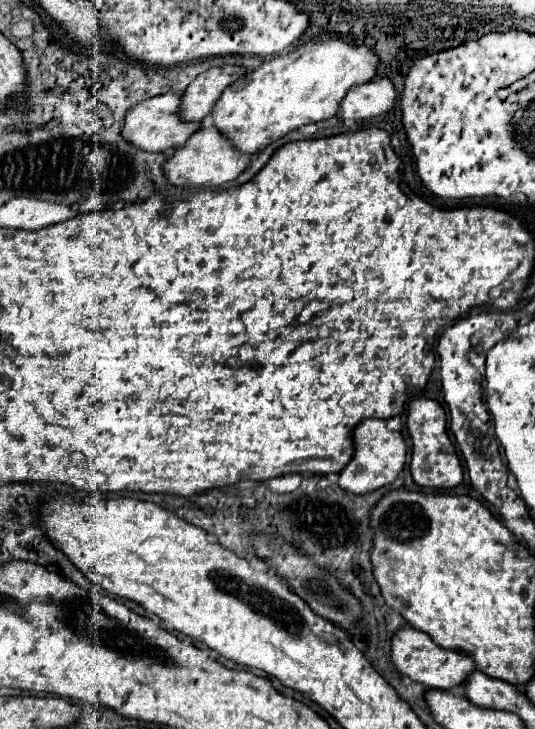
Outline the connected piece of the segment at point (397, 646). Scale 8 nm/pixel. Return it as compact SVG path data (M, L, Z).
M404 626L392 636L390 660L400 674L410 676L414 682L420 682L428 688L440 688L440 690L448 690L448 688L462 684L466 680L466 676L474 670L474 662L470 662L470 656L436 646L428 634L416 630L412 626Z

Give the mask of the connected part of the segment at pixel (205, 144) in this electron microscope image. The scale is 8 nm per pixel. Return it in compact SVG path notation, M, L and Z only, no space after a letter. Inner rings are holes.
M211 115L201 120L201 126L186 140L186 144L174 148L174 154L168 156L162 164L166 180L180 188L212 188L224 182L234 180L250 164L248 154L238 154L232 144L216 130Z

